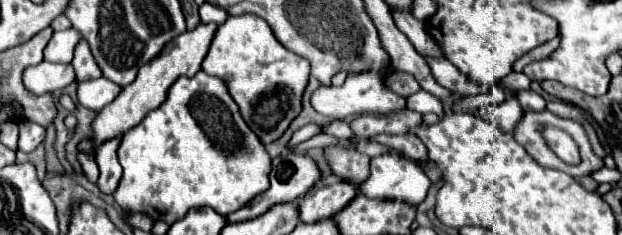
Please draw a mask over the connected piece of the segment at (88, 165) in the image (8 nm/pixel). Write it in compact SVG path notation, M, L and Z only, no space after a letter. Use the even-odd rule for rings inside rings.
M80 152L80 156L78 156L78 160L80 160L82 168L84 168L86 178L88 178L90 182L96 182L96 180L98 180L98 166L96 166L96 160L94 160L92 156L88 156L88 154L82 154L82 152Z

